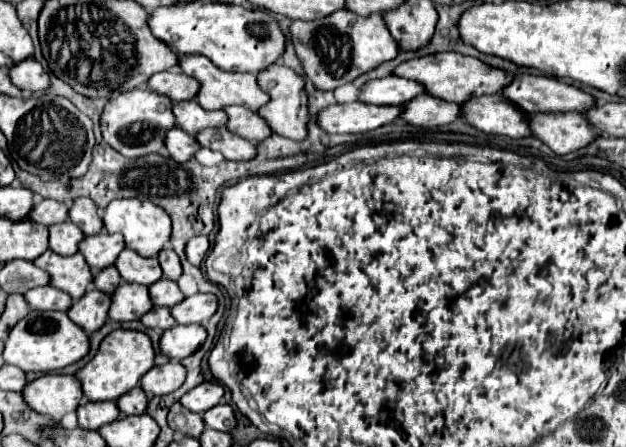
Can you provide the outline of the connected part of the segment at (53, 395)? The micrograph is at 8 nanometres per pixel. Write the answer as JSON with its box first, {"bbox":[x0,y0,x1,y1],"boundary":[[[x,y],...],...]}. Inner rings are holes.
{"bbox":[21,374,83,422],"boundary":[[[43,374],[35,380],[29,380],[21,396],[29,408],[59,422],[67,412],[75,412],[83,392],[79,380],[73,376]]]}

